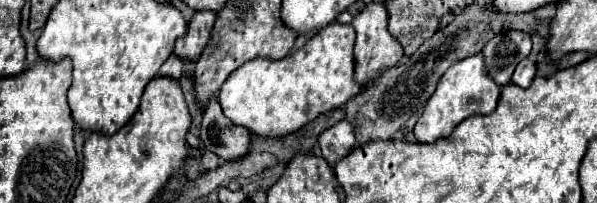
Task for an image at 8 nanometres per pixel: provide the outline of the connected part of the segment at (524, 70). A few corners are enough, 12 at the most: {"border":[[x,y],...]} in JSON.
{"border":[[529,58],[515,66],[511,82],[527,88],[537,72]]}

